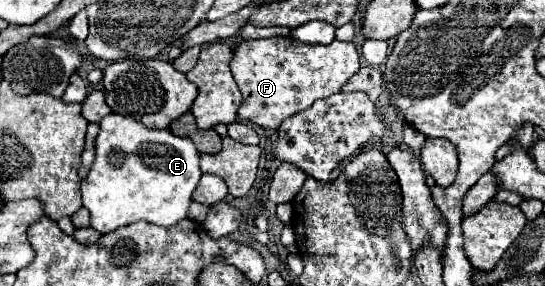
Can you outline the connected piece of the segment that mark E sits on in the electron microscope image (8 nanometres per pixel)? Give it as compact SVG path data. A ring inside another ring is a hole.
M121 114L105 116L99 126L97 156L87 180L81 182L83 206L91 212L91 226L107 234L137 220L165 226L187 218L191 196L201 178L199 152L193 142L169 130L145 128Z

